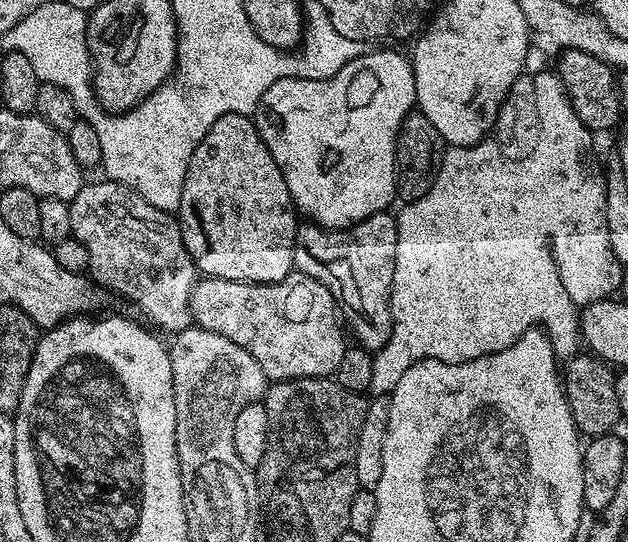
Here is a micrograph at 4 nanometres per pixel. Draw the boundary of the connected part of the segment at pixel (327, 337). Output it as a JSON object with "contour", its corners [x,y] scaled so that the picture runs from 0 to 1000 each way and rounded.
{"contour":[[[467,500],[455,515],[428,526],[325,511],[314,517],[306,531],[303,574],[307,594],[317,605],[341,611],[341,618],[360,618],[366,633],[379,633],[379,640],[390,644],[408,664],[411,677],[417,677],[428,705],[467,703],[476,696],[529,696],[551,642],[549,609],[538,583],[535,554],[518,526],[506,522],[506,515],[494,515],[476,500]]]}

